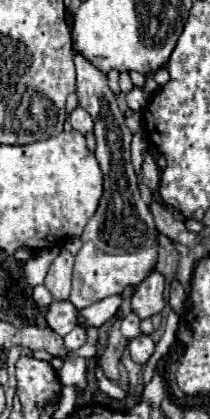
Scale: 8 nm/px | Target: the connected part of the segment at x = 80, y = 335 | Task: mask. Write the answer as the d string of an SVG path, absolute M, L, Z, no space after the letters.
M76 325L76 327L64 337L64 343L66 343L66 349L72 351L82 347L82 345L86 343L86 339L88 339L88 329L86 329L84 325Z

